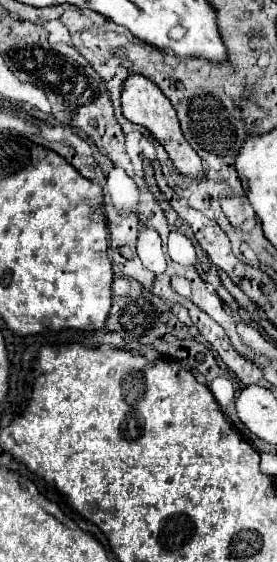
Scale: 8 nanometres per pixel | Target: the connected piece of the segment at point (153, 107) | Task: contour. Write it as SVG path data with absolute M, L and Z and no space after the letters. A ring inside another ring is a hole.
M130 75L124 81L124 89L122 89L122 113L124 113L124 117L128 121L144 125L162 143L162 147L168 151L174 167L182 175L186 175L186 177L190 177L194 181L202 181L204 179L202 159L196 155L196 151L190 147L190 143L182 135L182 129L180 129L180 123L178 123L178 117L176 117L176 111L174 111L172 103L160 91L160 87L156 83L152 83L150 79L146 79L142 75Z

